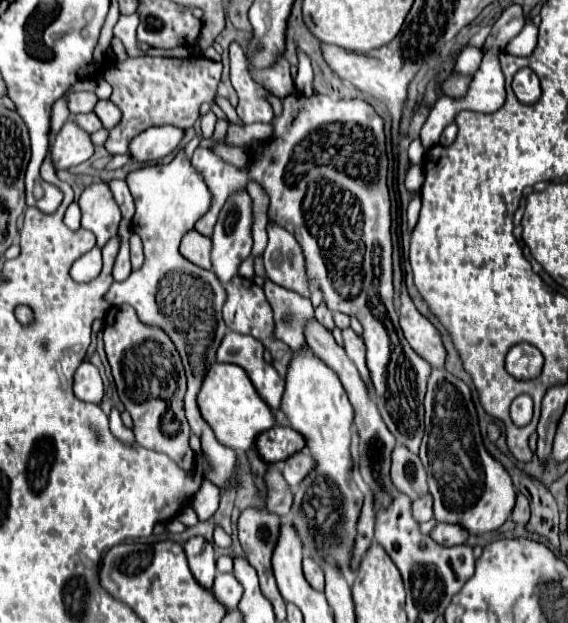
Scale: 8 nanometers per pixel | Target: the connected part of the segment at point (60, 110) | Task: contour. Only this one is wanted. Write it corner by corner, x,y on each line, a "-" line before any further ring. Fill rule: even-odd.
66,96
60,98
54,108
52,108
52,138
58,134
58,128
62,128
62,124
70,118
70,112
68,112
68,106
66,106

